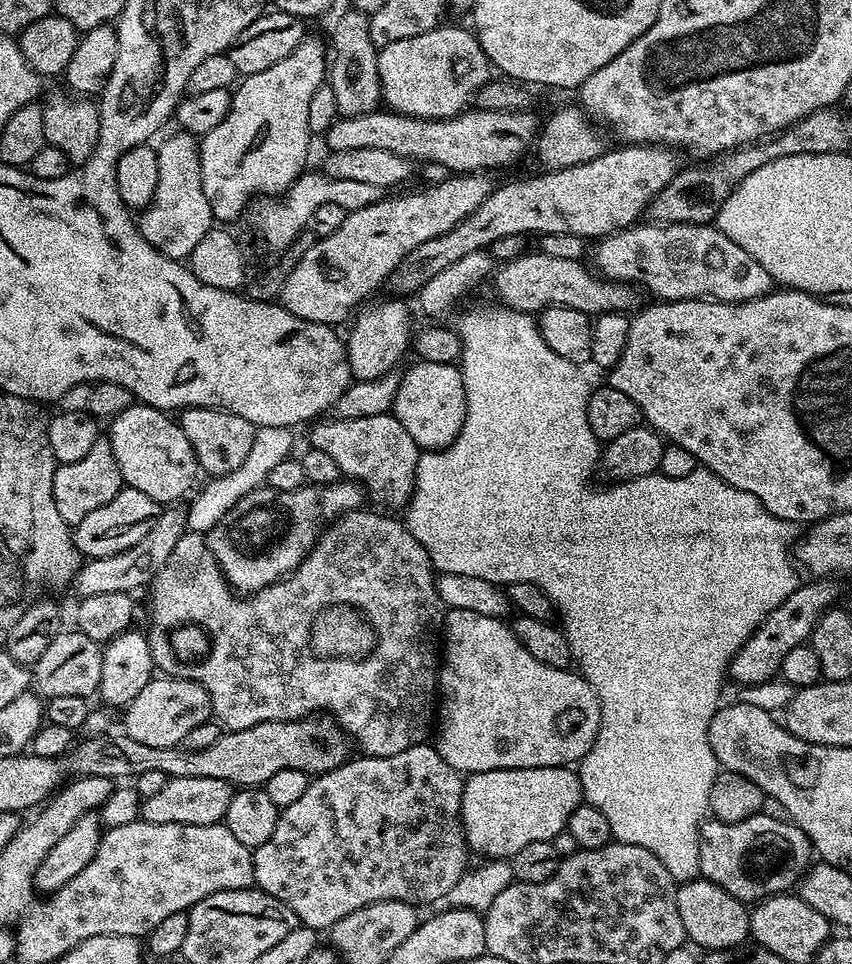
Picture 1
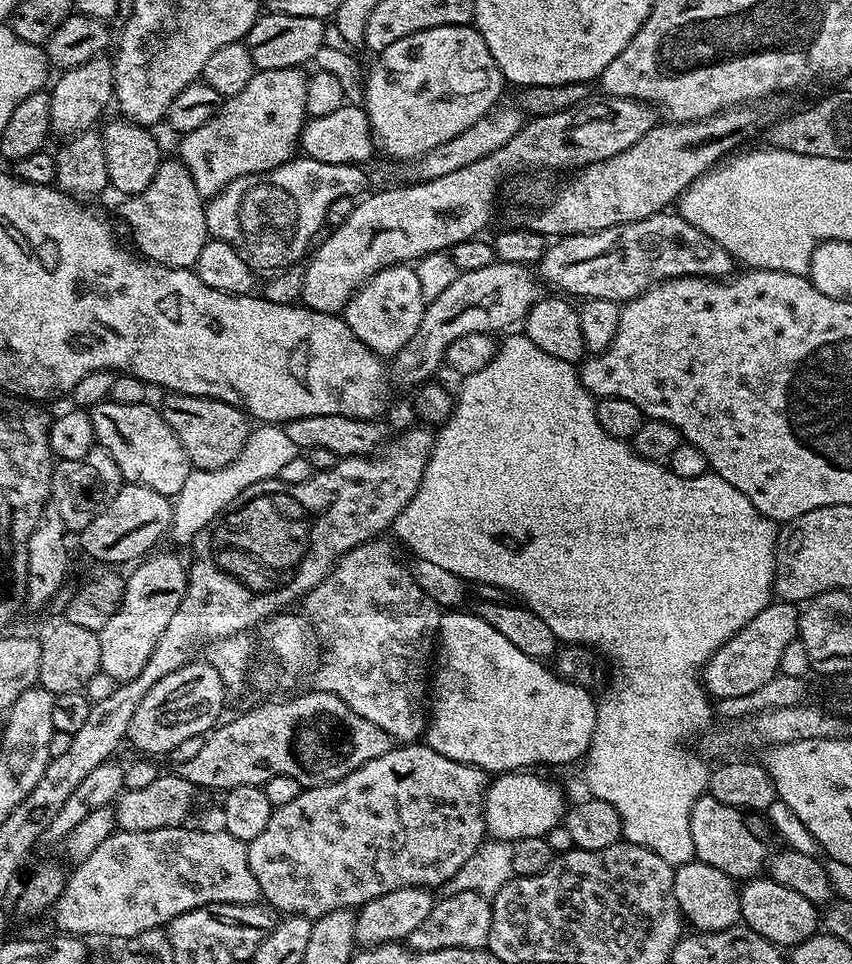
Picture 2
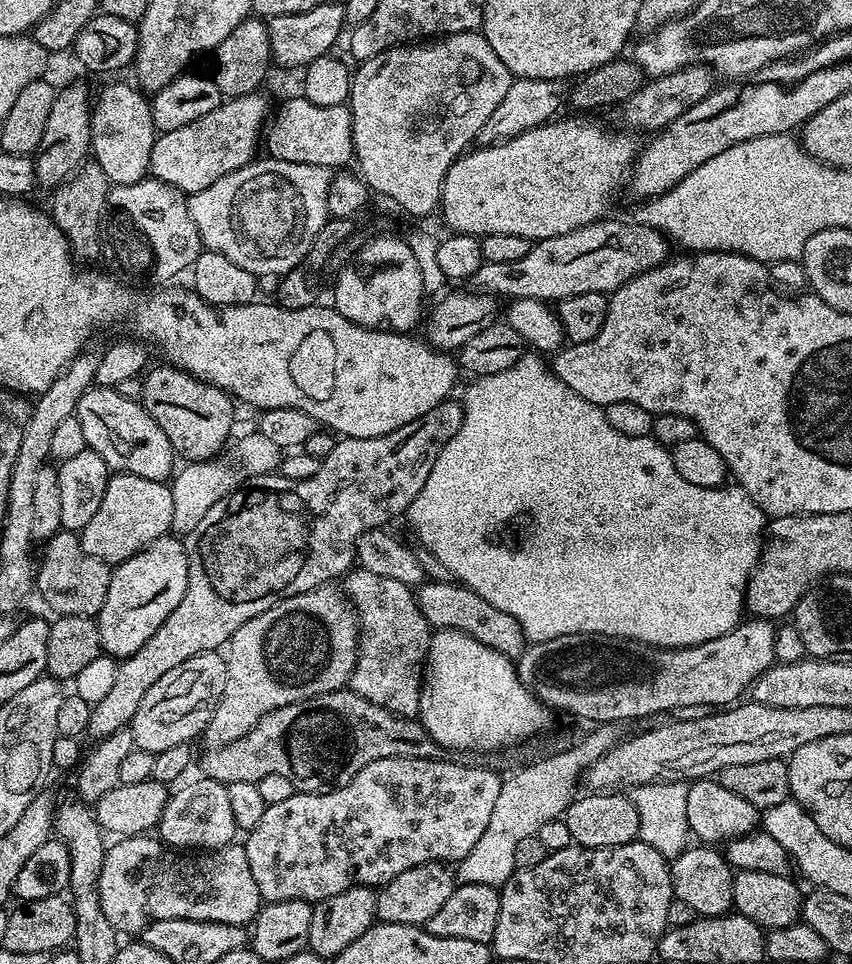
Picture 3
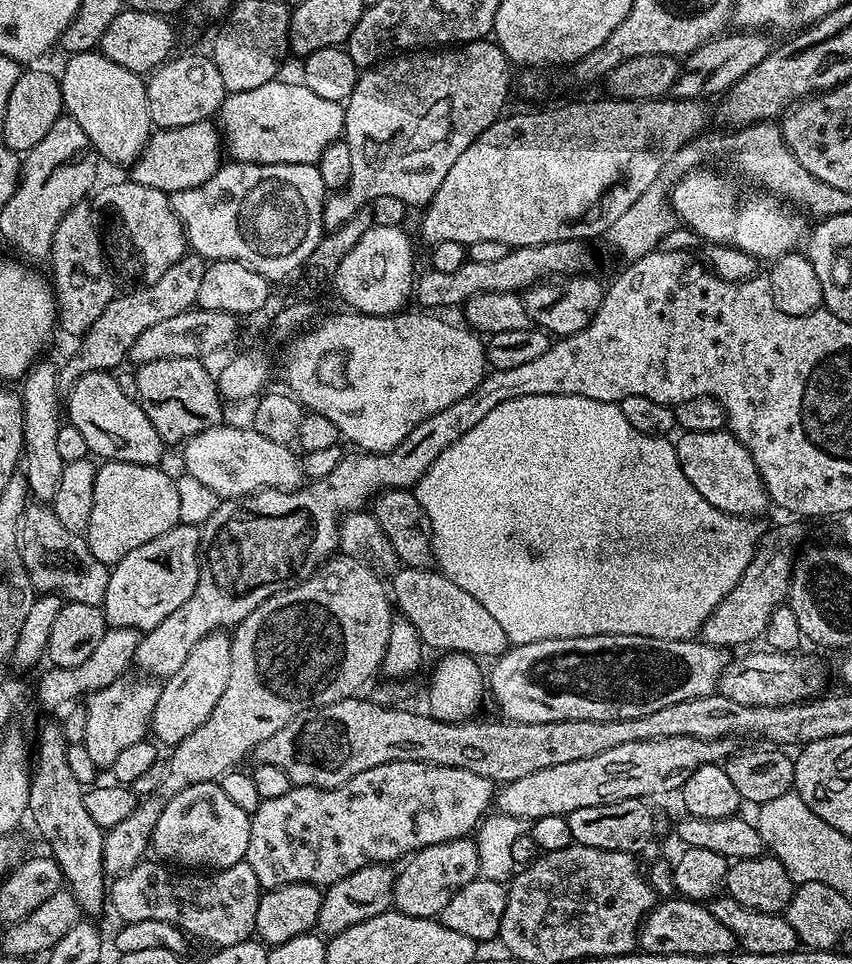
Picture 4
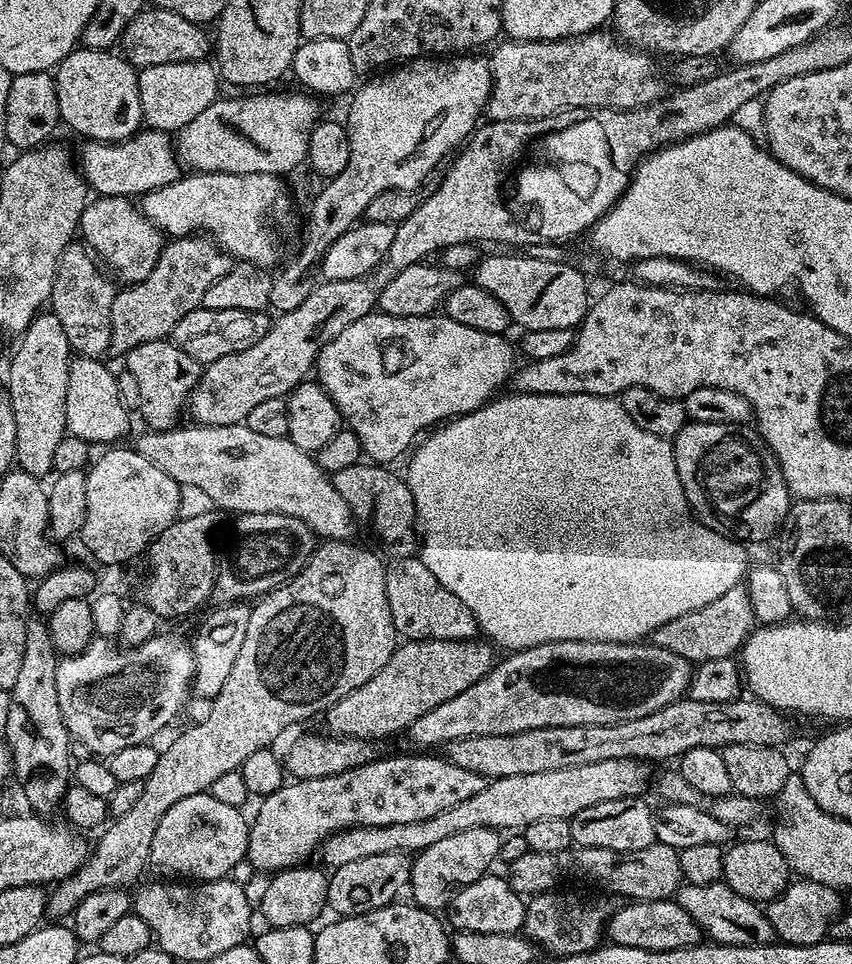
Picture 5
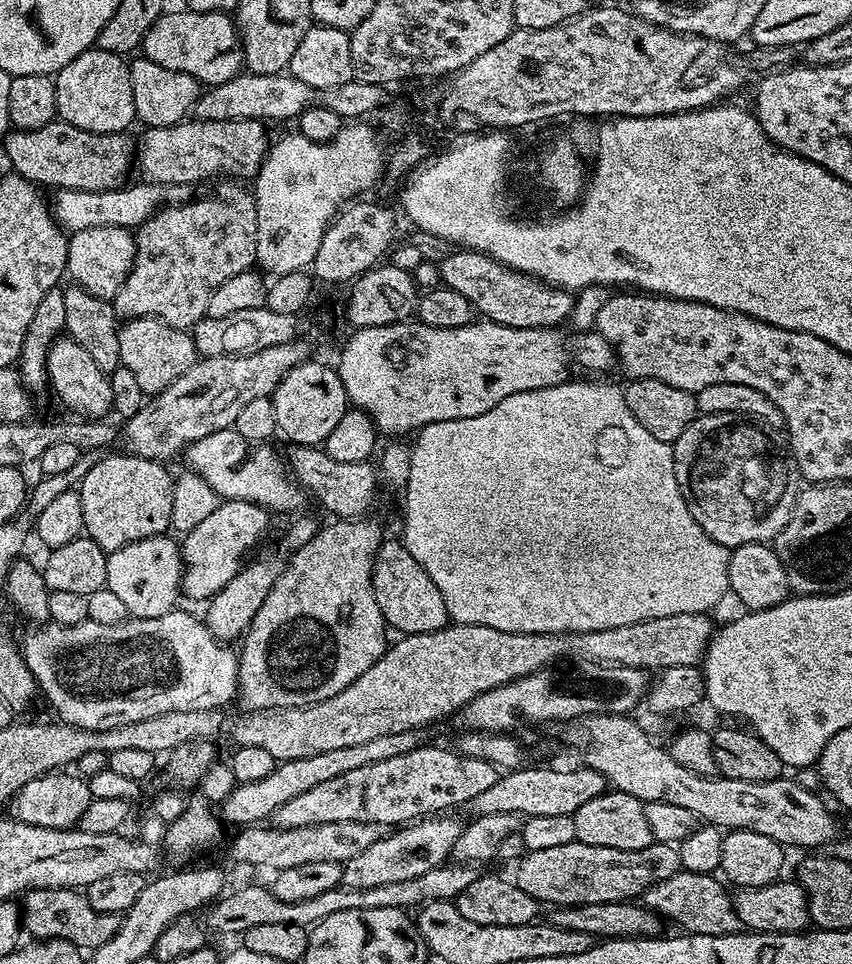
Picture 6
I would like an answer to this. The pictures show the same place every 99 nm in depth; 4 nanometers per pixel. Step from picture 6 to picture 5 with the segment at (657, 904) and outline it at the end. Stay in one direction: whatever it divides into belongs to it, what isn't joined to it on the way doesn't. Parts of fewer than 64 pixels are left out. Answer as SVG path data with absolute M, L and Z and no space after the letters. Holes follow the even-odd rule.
M723 882L714 884L681 884L680 891L674 897L677 904L698 922L701 933L718 944L730 946L762 946L777 939L774 926L770 926L767 911L756 901L734 894L730 886Z

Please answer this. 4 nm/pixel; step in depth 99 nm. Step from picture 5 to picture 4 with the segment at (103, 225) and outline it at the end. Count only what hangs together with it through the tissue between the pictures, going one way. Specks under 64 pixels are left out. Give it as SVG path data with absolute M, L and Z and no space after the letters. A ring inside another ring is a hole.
M124 178L117 184L108 184L102 188L95 193L96 200L102 207L113 208L120 215L120 220L140 255L140 264L144 267L143 283L158 282L158 278L162 278L162 274L166 274L170 266L179 262L190 248L184 226L171 208L169 193L154 190L154 186L142 186L131 178Z

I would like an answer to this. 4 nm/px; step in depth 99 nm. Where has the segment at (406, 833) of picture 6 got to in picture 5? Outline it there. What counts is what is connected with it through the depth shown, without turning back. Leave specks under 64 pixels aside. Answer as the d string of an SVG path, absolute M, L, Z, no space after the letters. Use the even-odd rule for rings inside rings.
M405 853L374 854L370 858L357 858L355 862L346 862L346 866L331 869L328 878L328 908L336 911L337 917L357 916L366 914L370 910L378 910L382 906L393 903L400 891L408 888L408 879L412 869L412 860Z

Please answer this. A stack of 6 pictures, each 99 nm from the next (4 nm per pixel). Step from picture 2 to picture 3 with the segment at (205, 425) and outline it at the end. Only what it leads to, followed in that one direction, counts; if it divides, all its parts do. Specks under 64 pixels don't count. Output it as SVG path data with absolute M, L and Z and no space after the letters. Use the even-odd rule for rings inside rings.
M153 367L143 377L144 409L148 411L150 418L154 418L154 422L158 422L158 426L162 426L162 434L170 438L170 446L181 461L217 459L224 443L231 438L232 427L236 424L236 412L232 409L233 397L218 386L207 384L188 372L183 372L181 368L163 367Z

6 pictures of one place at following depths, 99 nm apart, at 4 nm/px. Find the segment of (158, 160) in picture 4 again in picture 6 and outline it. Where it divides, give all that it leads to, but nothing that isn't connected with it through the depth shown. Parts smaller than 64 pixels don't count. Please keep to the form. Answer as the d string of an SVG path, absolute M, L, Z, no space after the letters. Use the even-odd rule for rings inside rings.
M59 118L38 130L9 131L3 140L4 152L12 163L11 171L45 189L110 191L121 187L129 179L128 171L134 168L134 144L132 148L128 134L87 132Z

